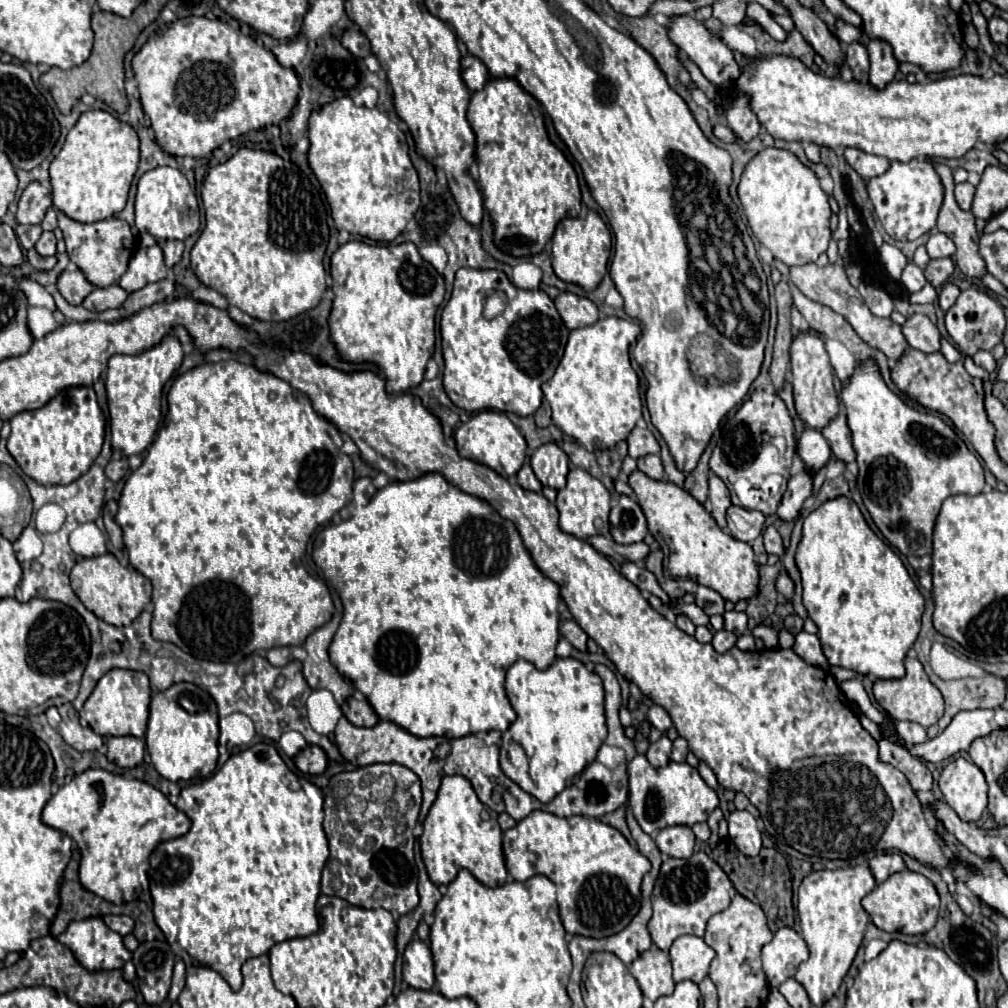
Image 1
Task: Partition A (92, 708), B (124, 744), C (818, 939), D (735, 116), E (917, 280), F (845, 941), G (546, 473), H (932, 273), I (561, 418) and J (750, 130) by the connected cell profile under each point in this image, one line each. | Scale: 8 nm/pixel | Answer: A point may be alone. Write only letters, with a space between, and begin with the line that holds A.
A
B
C F
D J
E
G
H
I

